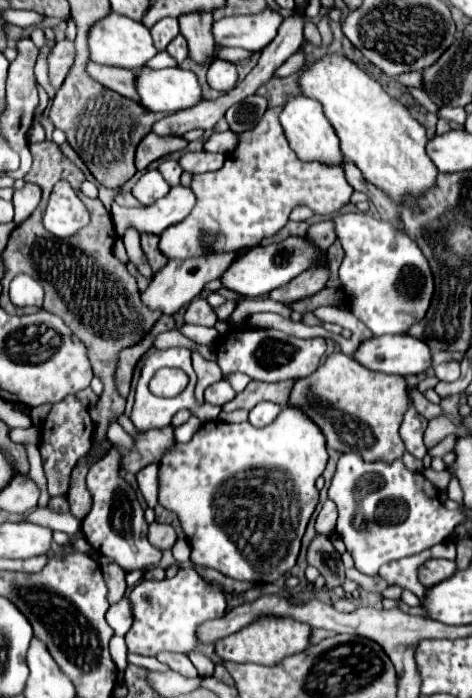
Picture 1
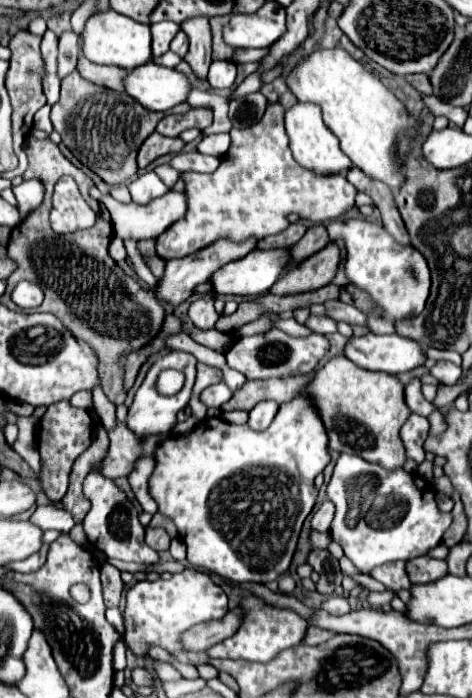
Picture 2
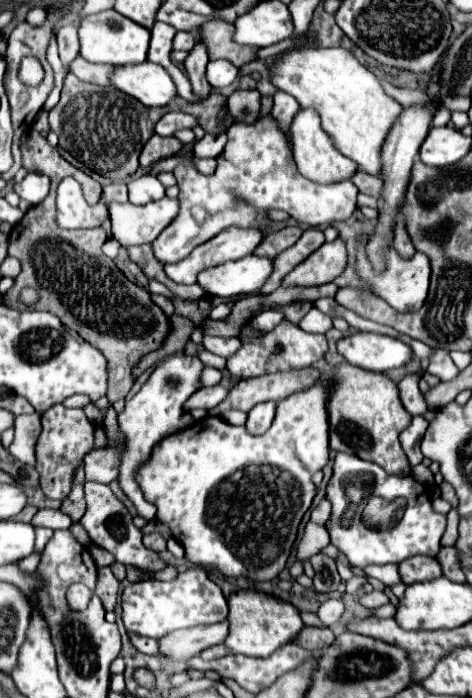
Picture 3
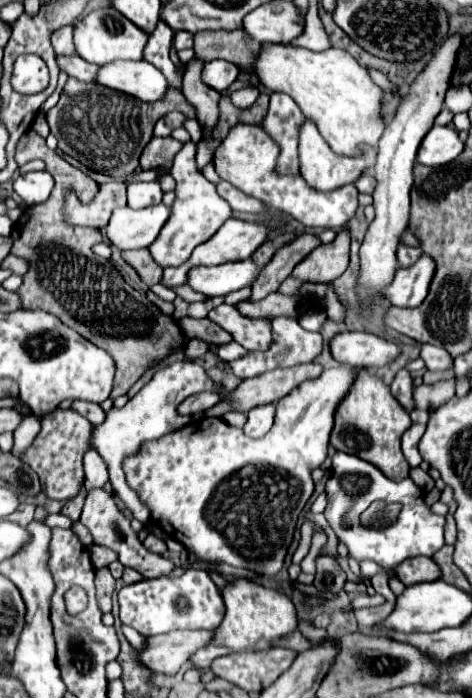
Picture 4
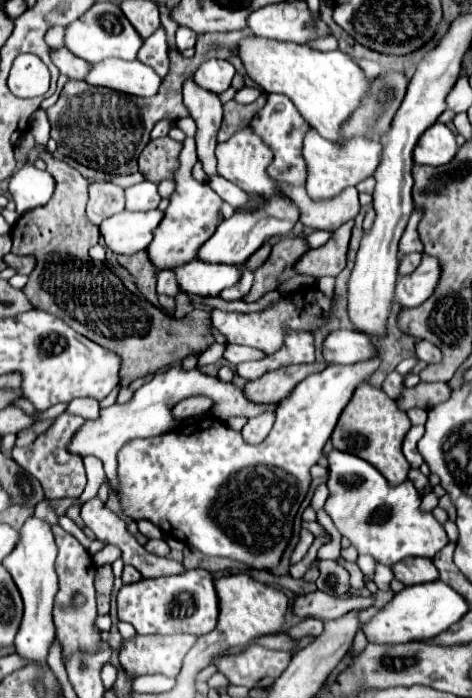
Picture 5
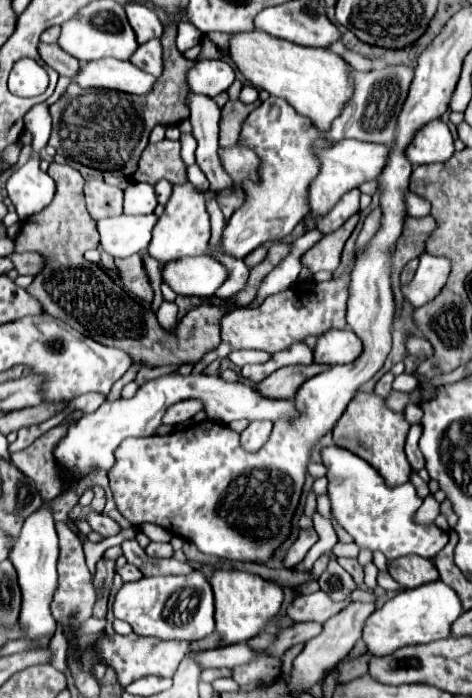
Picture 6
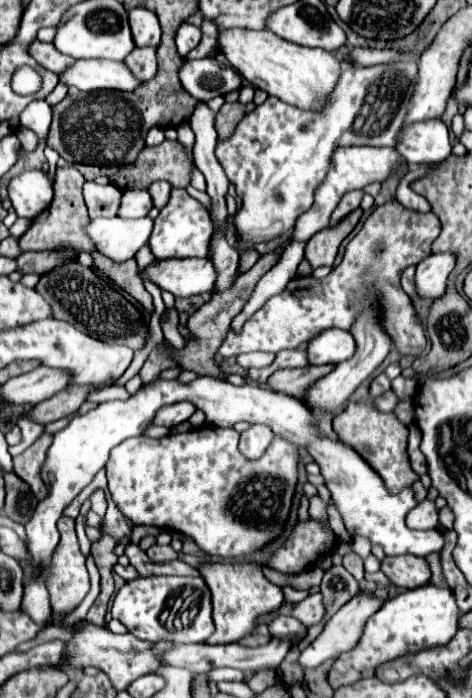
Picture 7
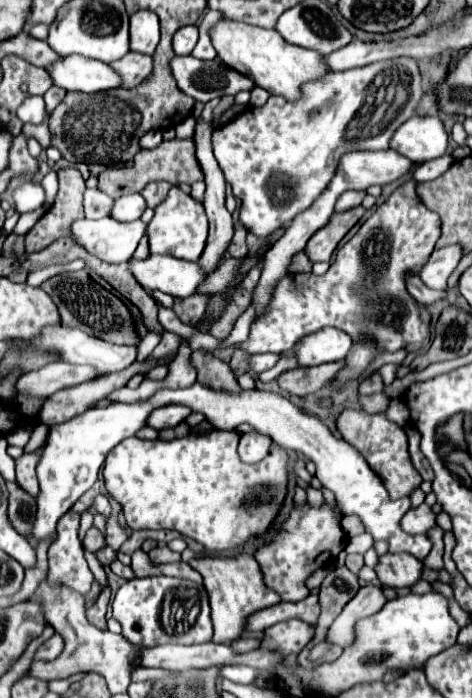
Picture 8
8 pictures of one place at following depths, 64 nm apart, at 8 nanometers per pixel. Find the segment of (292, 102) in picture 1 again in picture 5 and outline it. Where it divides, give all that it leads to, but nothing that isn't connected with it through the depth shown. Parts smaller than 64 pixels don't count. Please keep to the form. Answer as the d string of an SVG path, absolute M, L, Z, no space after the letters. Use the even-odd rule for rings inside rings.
M310 130L304 138L304 160L308 164L308 180L306 192L312 200L326 200L338 196L344 188L356 186L360 180L366 180L380 164L380 142L368 138L350 138L344 144L332 144L318 136L316 130Z

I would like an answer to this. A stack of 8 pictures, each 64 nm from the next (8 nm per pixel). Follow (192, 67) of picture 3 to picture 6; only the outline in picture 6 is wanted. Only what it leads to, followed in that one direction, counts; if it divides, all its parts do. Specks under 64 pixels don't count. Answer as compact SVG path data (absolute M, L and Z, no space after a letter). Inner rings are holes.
M190 94L190 124L192 134L198 140L196 148L196 164L206 174L210 182L210 192L218 196L222 190L232 186L232 178L224 172L220 158L218 158L218 122L220 122L220 108L216 102L202 94Z

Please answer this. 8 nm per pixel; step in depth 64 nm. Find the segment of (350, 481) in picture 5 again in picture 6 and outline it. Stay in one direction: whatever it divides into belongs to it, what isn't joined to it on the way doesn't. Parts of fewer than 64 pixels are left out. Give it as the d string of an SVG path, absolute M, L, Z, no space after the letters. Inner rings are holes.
M332 444L320 450L322 464L326 466L328 478L328 494L332 500L332 516L344 526L344 530L354 538L360 548L380 550L388 560L396 560L398 556L416 554L434 558L448 542L448 534L438 526L420 526L414 522L414 512L420 508L422 500L418 498L414 486L410 482L388 490L382 476L356 454L342 450Z

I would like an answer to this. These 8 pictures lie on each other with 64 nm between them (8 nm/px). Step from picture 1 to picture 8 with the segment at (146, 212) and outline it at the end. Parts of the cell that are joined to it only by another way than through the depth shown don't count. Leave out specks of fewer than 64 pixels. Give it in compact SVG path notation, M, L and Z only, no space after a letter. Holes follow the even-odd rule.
M110 218L100 220L76 220L70 228L72 242L82 246L88 254L108 262L122 264L128 262L146 232L146 224L142 220L122 224Z

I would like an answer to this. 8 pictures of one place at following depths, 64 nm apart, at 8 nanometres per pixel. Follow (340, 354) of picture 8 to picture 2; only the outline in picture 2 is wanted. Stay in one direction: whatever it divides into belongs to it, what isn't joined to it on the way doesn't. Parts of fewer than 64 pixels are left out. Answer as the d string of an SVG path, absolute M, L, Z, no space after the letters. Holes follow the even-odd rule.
M398 334L352 336L344 346L344 356L360 368L398 374L424 364L426 356L418 342Z

